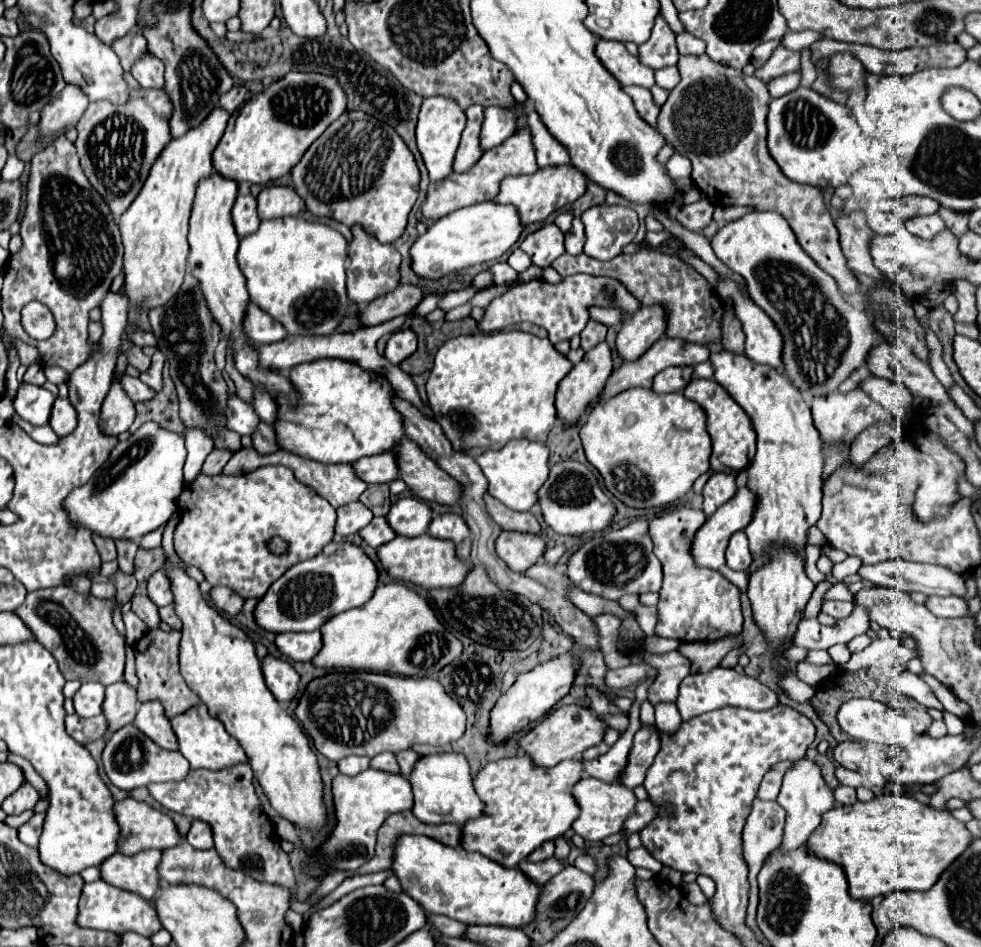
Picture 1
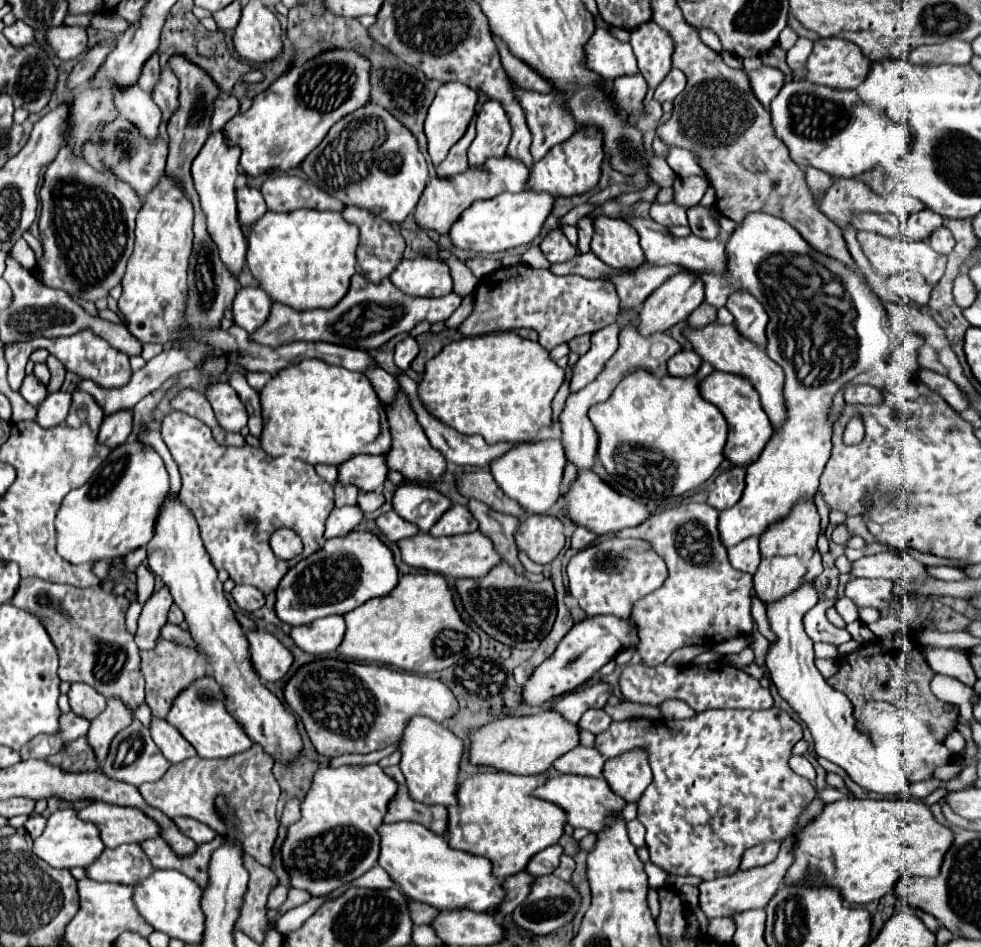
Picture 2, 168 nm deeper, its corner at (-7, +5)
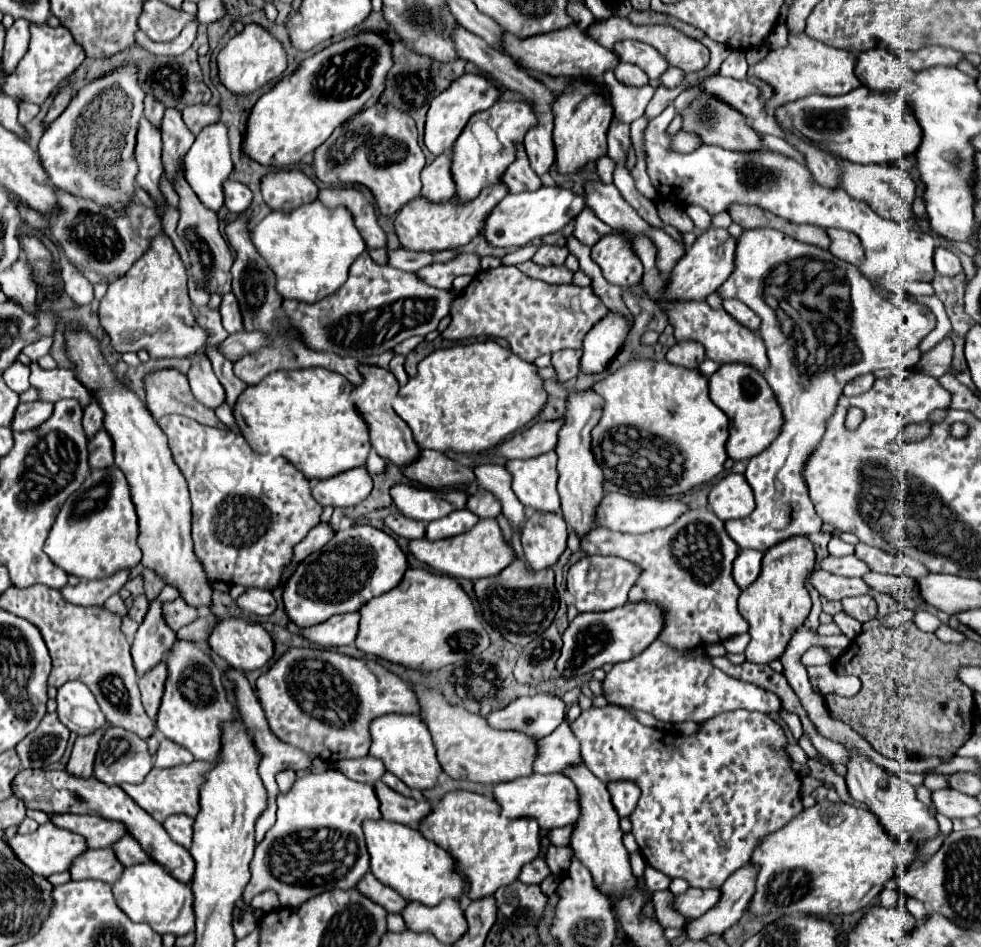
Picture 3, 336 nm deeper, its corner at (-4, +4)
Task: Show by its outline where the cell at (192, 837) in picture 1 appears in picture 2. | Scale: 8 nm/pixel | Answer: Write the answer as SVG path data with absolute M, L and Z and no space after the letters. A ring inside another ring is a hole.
M175 817L173 821L175 821L177 827L181 829L181 833L187 835L187 837L191 837L197 845L209 843L209 841L217 835L211 827L207 827L207 825L201 823L201 821L195 821L195 819L191 819L191 817Z

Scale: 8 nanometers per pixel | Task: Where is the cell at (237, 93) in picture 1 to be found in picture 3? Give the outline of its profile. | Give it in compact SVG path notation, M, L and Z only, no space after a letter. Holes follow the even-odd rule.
M200 104L200 106L188 106L182 110L184 124L192 134L198 134L204 126L218 122L220 118L220 108L210 106L210 104Z

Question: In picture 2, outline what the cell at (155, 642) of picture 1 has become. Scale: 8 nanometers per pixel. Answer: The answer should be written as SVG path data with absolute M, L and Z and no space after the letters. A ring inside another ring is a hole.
M159 639L155 643L155 649L141 651L141 671L145 677L145 701L151 707L151 713L155 717L165 719L175 697L187 689L187 685L195 683L197 679L203 679L207 675L205 659L195 653L193 649L187 649L183 645L175 645L173 641Z

